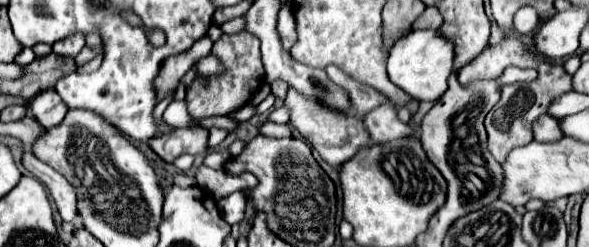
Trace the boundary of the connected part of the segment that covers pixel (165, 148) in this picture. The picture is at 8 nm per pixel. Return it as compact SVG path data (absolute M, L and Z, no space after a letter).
M195 127L195 129L175 129L169 135L157 135L149 139L149 147L163 157L163 161L173 163L179 155L189 153L189 155L199 155L207 151L207 139L209 131Z

